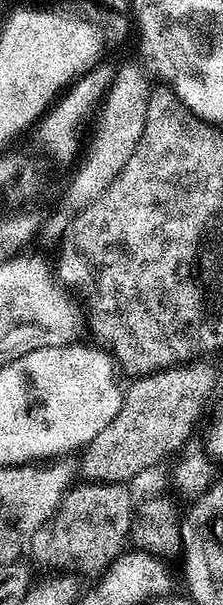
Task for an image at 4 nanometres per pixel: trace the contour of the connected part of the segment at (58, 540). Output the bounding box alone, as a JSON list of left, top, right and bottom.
[29,483,133,579]

